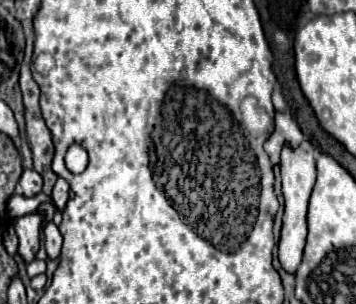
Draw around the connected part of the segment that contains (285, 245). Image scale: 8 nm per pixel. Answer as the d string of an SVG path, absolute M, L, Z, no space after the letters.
M304 139L302 145L296 149L284 147L280 171L282 171L282 191L284 191L286 207L284 207L282 233L280 233L280 243L278 243L278 261L288 273L294 275L302 261L302 251L304 251L304 241L306 241L306 207L308 207L308 199L316 181L316 163L314 163L312 143Z

